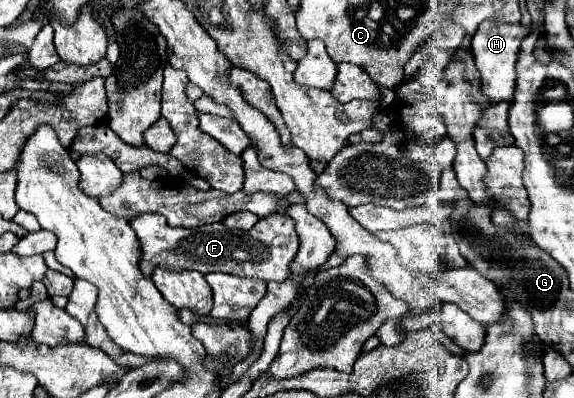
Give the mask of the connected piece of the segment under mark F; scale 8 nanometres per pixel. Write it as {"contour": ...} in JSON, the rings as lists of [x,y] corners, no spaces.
{"contour":[[[141,214],[129,222],[141,242],[141,272],[149,278],[157,266],[181,272],[199,270],[201,274],[225,272],[241,278],[259,278],[265,282],[285,282],[289,278],[289,262],[295,258],[299,238],[295,222],[285,214],[261,218],[255,228],[243,232],[227,228],[223,222],[205,224],[201,228],[171,228],[159,214]]]}

